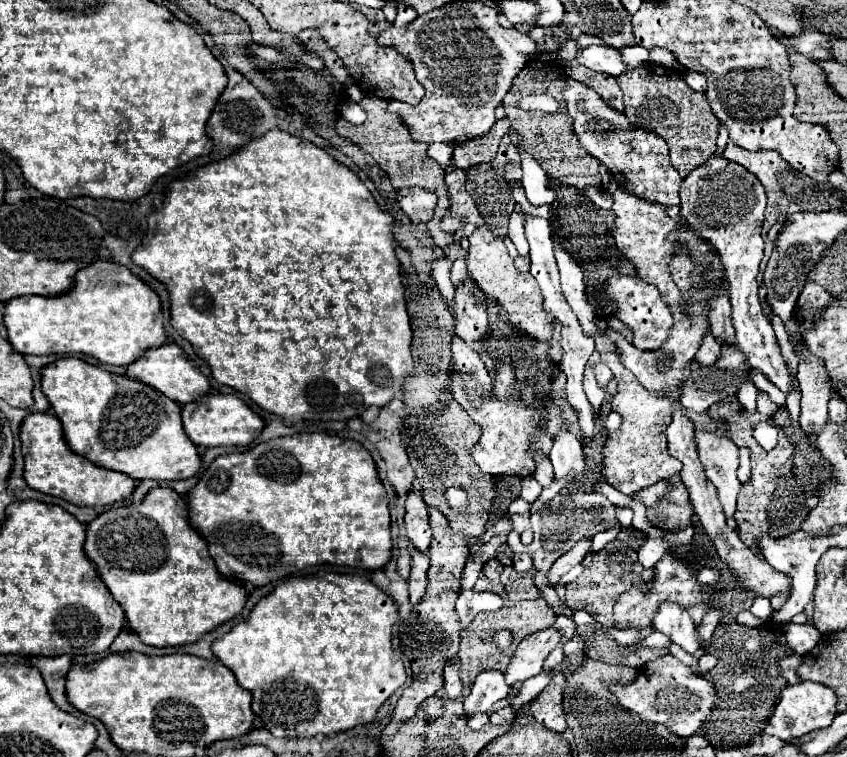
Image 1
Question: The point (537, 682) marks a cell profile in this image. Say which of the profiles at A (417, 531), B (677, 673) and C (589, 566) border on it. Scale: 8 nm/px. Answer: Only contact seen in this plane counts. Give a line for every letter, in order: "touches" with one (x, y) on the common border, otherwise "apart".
A: apart
B: apart
C: apart

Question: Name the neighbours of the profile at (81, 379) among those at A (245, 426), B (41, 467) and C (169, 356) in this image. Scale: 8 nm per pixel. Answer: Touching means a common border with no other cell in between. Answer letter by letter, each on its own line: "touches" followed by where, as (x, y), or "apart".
A: touches (184, 430)
B: touches (83, 455)
C: touches (155, 388)

